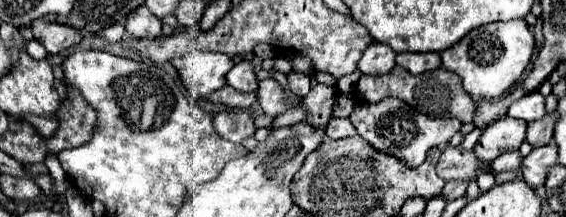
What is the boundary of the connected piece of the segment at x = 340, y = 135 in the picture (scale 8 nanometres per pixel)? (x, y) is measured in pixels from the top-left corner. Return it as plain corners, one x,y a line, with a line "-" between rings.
332,119
326,127
326,135
330,139
346,139
356,135
356,127
350,123
350,119

